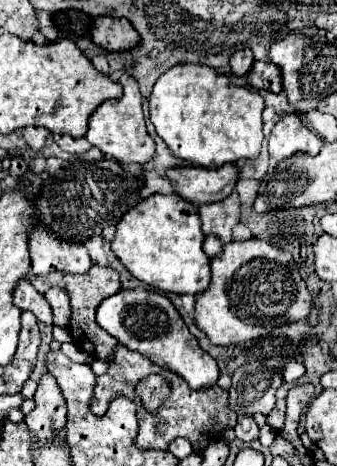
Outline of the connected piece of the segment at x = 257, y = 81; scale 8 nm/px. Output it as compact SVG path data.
M255 61L251 71L247 73L247 83L255 89L267 89L273 93L281 91L281 71L275 63Z

